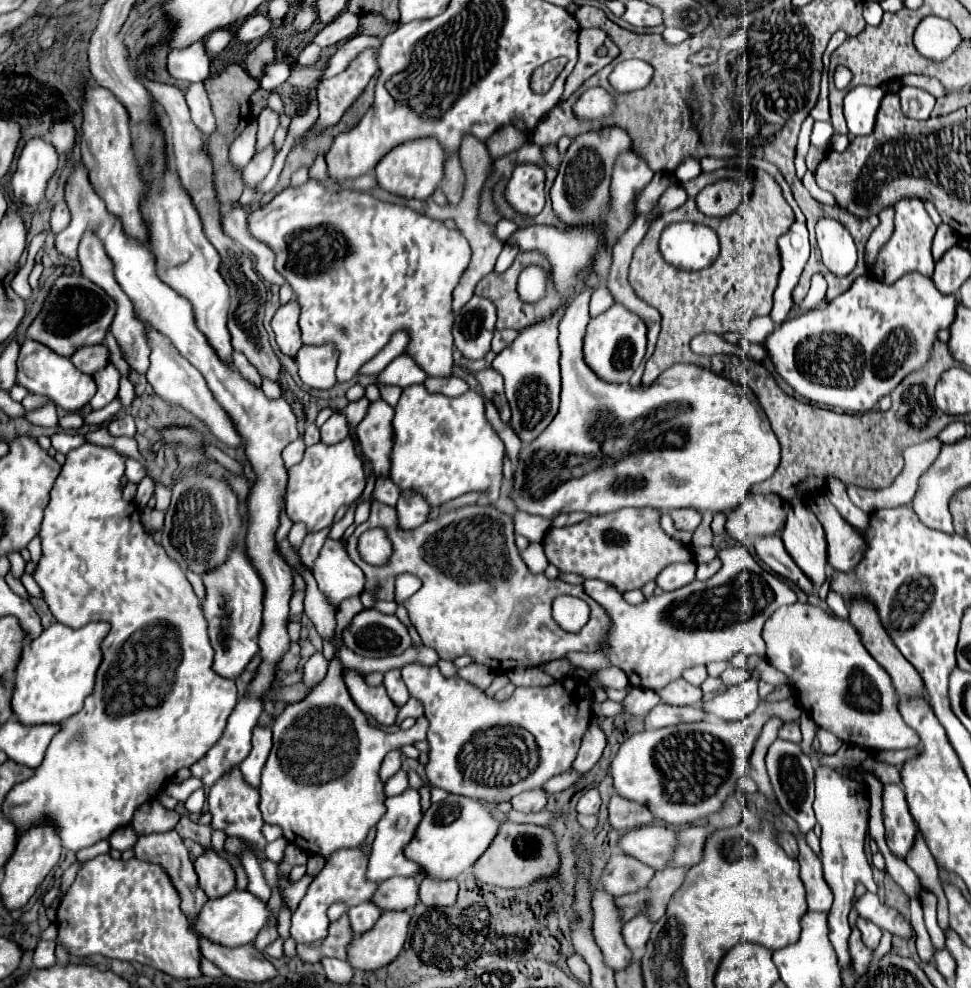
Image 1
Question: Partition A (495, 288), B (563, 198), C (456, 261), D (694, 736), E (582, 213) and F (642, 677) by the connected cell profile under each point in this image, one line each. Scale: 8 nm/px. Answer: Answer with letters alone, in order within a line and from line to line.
A
B E
C
D
F

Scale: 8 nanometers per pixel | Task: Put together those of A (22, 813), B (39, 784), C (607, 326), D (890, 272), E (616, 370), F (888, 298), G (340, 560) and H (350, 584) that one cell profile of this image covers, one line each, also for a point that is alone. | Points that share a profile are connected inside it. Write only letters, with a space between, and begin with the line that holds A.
A B
C E
D
F
G H

